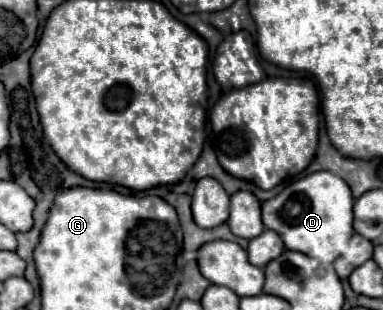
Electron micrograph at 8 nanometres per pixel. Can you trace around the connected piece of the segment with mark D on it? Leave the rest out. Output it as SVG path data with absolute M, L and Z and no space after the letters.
M313 172L263 202L263 222L283 238L287 250L309 254L321 262L335 262L353 236L353 202L349 184L343 178L329 172Z

